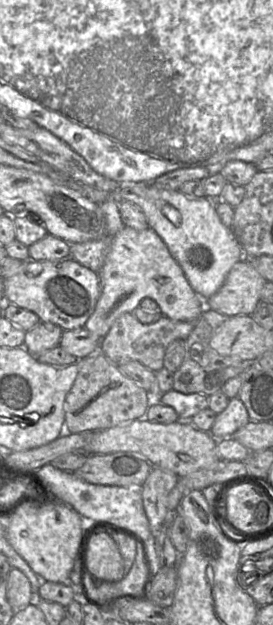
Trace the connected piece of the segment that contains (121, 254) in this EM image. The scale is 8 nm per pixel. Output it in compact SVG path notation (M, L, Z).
M125 226L114 235L99 276L100 296L94 312L85 323L85 328L98 338L103 338L108 333L119 316L123 313L131 313L139 307L144 298L156 301L163 316L177 321L195 322L206 308L205 301L192 289L182 268L170 254L164 241L151 228L135 230Z

